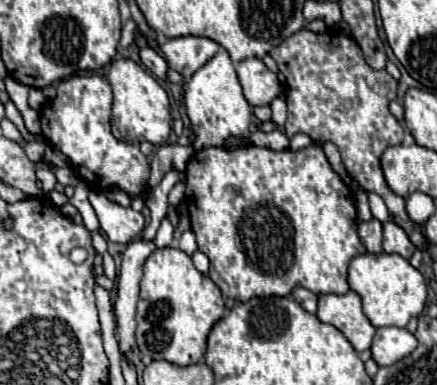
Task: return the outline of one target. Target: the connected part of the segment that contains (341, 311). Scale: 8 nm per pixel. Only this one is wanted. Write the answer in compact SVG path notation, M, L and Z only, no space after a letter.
M354 291L344 295L320 295L316 315L322 323L334 325L342 331L358 353L370 349L376 329L362 313L360 297Z

